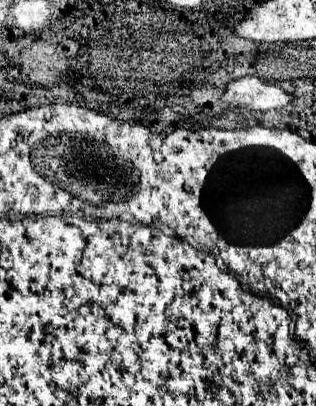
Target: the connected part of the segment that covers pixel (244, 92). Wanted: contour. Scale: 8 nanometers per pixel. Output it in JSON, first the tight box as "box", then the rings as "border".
{"box":[220,76,294,110],"border":[[[244,76],[228,82],[220,100],[248,110],[276,110],[288,106],[294,98],[258,76]]]}

